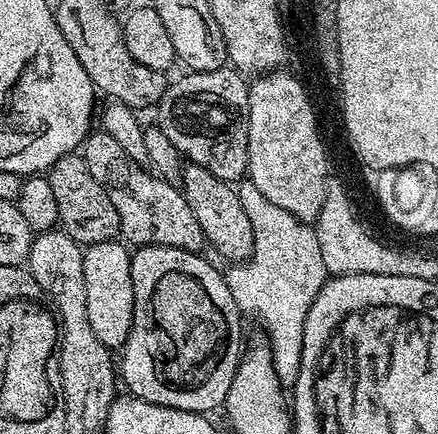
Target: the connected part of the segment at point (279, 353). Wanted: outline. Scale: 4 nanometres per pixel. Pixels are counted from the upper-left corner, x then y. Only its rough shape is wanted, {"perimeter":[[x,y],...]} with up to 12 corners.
{"perimeter":[[236,190],[254,251],[225,272],[266,330],[278,380],[300,373],[308,309],[328,278],[318,232]]}

